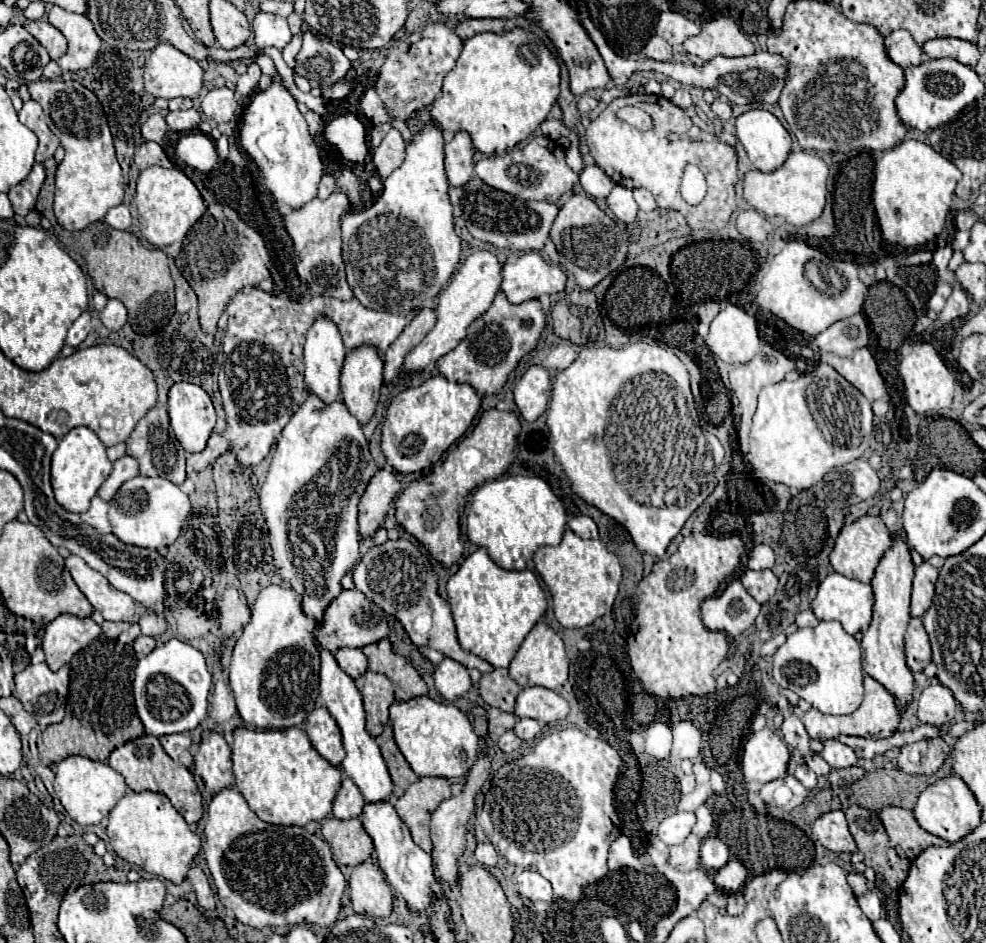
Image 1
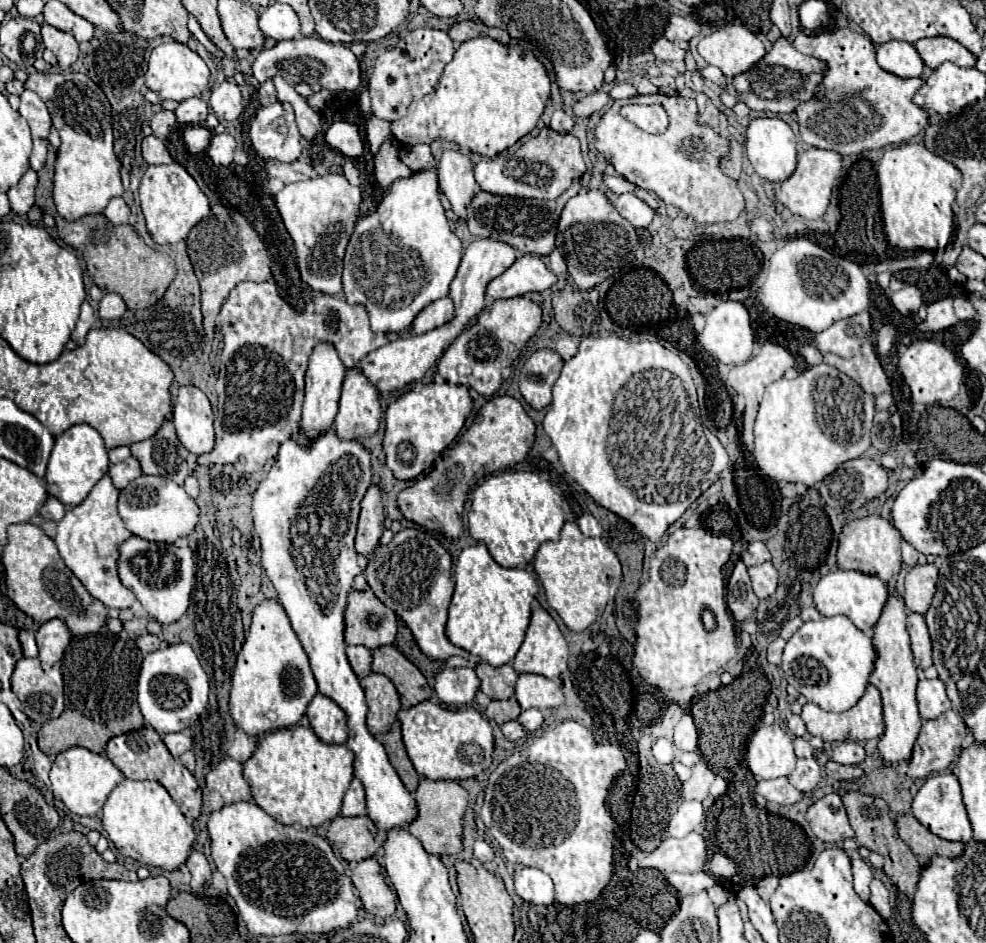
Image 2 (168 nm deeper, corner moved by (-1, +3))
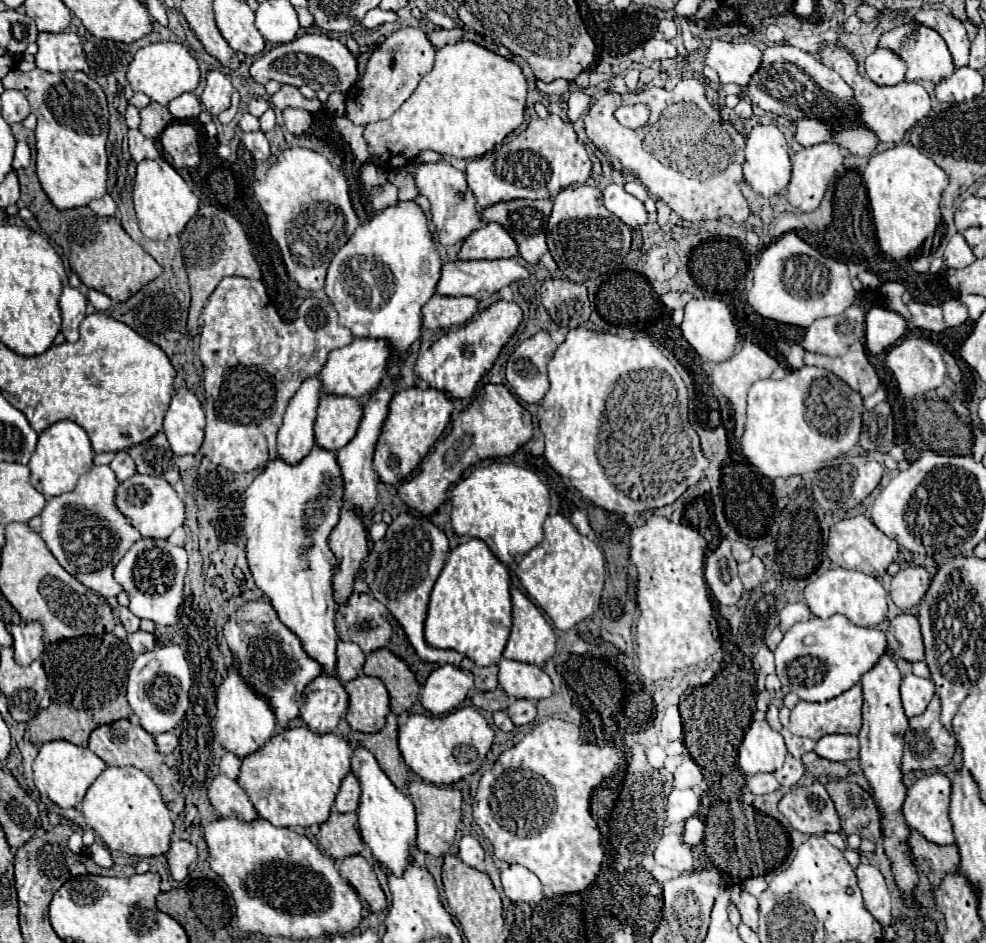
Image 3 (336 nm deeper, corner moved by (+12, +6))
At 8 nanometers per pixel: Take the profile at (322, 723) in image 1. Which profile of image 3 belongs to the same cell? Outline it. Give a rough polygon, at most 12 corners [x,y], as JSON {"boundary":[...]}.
{"boundary":[[320,674],[300,700],[312,732],[332,732],[348,710],[340,680]]}

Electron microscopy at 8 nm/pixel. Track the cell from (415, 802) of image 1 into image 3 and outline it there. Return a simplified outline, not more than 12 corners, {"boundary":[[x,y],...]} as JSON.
{"boundary":[[410,784],[418,850],[444,856],[462,818],[452,786]]}

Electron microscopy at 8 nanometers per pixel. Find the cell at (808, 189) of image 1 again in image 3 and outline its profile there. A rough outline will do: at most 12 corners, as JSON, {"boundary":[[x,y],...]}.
{"boundary":[[822,142],[792,158],[788,202],[816,210],[844,162],[840,146]]}

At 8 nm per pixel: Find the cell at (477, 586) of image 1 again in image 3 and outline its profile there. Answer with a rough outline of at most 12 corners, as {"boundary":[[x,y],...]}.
{"boundary":[[486,542],[456,546],[428,604],[432,648],[498,664],[510,574]]}

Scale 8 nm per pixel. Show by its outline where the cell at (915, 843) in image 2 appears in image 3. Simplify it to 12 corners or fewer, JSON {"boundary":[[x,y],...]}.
{"boundary":[[910,830],[910,850],[934,886],[960,868],[958,846]]}

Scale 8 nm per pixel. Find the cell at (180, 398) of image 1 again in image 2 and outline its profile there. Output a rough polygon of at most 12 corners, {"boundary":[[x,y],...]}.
{"boundary":[[179,387],[173,425],[191,453],[213,449],[213,411],[199,387]]}

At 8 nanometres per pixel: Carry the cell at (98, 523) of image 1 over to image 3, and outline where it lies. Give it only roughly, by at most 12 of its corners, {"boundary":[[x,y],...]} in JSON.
{"boundary":[[110,466],[50,498],[42,540],[104,598],[142,536],[116,506]]}

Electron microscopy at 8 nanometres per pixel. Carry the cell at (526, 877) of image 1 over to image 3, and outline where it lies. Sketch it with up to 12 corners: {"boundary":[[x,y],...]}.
{"boundary":[[520,864],[502,866],[512,902],[544,898],[538,876]]}

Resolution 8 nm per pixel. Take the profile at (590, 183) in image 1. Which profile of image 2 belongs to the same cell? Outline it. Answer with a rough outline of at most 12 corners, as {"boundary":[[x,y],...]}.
{"boundary":[[603,175],[603,183],[617,195],[633,191],[631,185],[621,177]]}

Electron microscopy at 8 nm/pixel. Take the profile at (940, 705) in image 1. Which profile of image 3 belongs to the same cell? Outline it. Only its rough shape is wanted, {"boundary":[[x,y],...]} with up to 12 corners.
{"boundary":[[914,674],[902,678],[900,694],[908,718],[926,710],[934,682]]}

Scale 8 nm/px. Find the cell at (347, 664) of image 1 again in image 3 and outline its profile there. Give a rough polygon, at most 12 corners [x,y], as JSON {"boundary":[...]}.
{"boundary":[[338,642],[336,676],[354,680],[364,666],[364,652],[354,642]]}

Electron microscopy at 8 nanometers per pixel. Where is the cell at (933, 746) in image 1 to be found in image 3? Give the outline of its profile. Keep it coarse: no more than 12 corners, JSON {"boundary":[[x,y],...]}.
{"boundary":[[940,698],[910,718],[902,770],[946,766],[956,738],[940,724]]}

